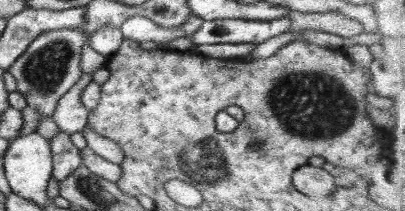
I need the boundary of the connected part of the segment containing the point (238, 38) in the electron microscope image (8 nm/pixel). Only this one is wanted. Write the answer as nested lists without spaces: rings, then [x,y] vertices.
[[[288,17],[277,20],[241,20],[223,18],[204,20],[201,27],[191,36],[197,44],[259,44],[291,29]]]

